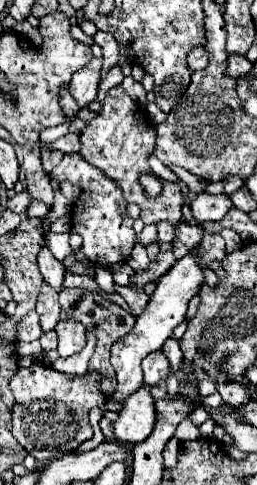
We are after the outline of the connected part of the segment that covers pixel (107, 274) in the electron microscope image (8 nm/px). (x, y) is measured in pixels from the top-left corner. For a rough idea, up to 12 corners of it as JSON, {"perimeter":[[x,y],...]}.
{"perimeter":[[96,266],[95,281],[105,292],[115,293],[109,268]]}

